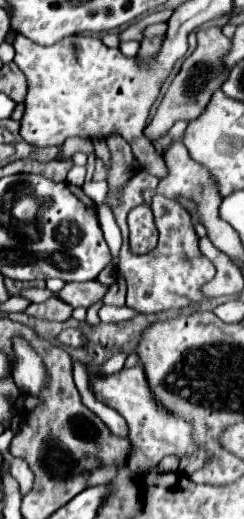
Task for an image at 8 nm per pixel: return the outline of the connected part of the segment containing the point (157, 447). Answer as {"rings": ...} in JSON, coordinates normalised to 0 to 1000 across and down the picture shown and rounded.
{"rings":[[[582,705],[500,709],[492,717],[451,721],[451,724],[418,724],[393,713],[369,713],[369,732],[377,732],[369,740],[377,740],[377,755],[385,755],[393,771],[418,771],[451,786],[467,786],[533,821],[533,852],[549,852],[549,863],[533,871],[525,898],[541,909],[574,913],[574,909],[639,898],[680,875],[746,879],[738,909],[754,909],[754,913],[787,913],[795,906],[836,898],[852,871],[803,863],[803,855],[787,852],[787,832],[779,832],[787,825],[779,825],[779,817],[762,817],[762,809],[672,794],[639,778],[615,748],[607,748],[607,732],[590,724]]]}

